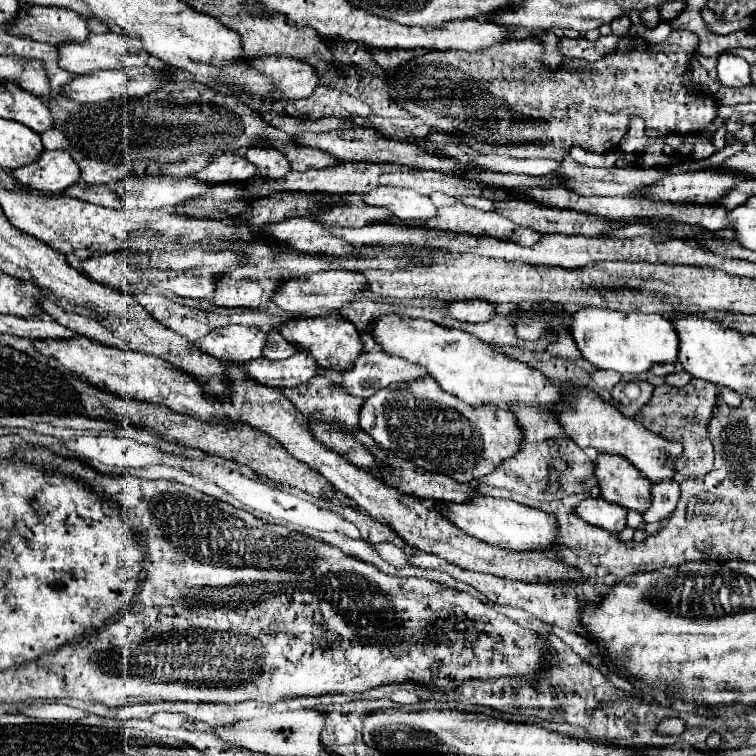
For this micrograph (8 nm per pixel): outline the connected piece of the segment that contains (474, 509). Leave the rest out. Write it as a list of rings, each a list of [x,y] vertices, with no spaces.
[[[477,495],[463,503],[447,503],[447,501],[433,501],[437,513],[441,513],[445,519],[449,519],[455,527],[465,531],[471,537],[483,539],[487,543],[499,543],[499,547],[511,547],[511,551],[537,551],[537,549],[549,549],[551,543],[555,543],[555,519],[551,519],[551,513],[521,505],[511,499],[495,499]]]

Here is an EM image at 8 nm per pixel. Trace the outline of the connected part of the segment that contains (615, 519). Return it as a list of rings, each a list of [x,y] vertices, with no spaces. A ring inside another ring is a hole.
[[[587,497],[579,505],[575,505],[575,515],[587,521],[589,525],[601,527],[611,533],[619,533],[625,529],[627,511],[623,511],[619,505],[607,503],[601,497]]]

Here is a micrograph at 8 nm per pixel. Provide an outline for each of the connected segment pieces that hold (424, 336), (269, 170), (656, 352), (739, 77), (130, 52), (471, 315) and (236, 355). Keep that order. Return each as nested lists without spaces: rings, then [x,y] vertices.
[[[391,315],[373,323],[371,335],[389,355],[427,367],[429,377],[433,377],[447,393],[459,397],[471,407],[491,405],[495,409],[509,409],[511,405],[521,405],[549,409],[551,405],[561,403],[561,389],[539,369],[507,357],[467,331],[447,329],[423,319],[401,319]]]
[[[249,147],[245,159],[257,167],[257,175],[263,179],[281,179],[291,171],[287,157],[277,149]]]
[[[585,307],[575,313],[571,325],[573,339],[585,361],[597,369],[611,369],[621,375],[639,375],[659,363],[675,363],[679,337],[667,315],[621,313],[607,307]]]
[[[725,53],[719,57],[717,77],[725,87],[745,87],[751,85],[751,67],[743,57]]]
[[[113,31],[107,33],[89,33],[85,41],[71,41],[59,45],[59,67],[73,75],[87,75],[99,69],[123,69],[123,67],[145,66],[147,55],[143,54],[142,43],[138,39],[127,37]]]
[[[455,301],[447,303],[447,317],[459,323],[477,323],[477,321],[487,321],[495,315],[495,307],[487,301]]]
[[[227,325],[213,329],[203,339],[197,339],[193,349],[213,355],[221,359],[223,363],[239,363],[239,361],[251,361],[259,359],[265,343],[265,333],[257,327],[245,327],[245,325]]]

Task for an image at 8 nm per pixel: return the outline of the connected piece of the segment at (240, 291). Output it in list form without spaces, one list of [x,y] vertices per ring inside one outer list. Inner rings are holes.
[[[217,277],[217,289],[211,297],[211,303],[217,307],[267,307],[279,283],[279,279],[251,281]]]

